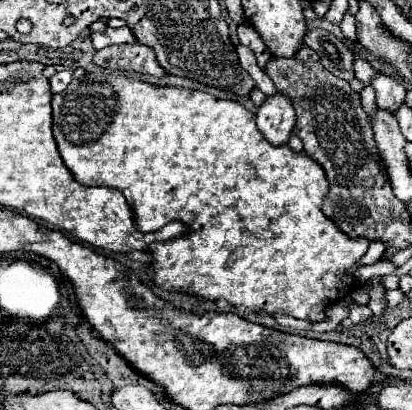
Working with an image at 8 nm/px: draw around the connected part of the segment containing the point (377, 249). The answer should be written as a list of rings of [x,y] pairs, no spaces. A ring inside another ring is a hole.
[[[377,240],[377,242],[371,242],[369,250],[365,252],[365,258],[359,260],[359,264],[361,264],[361,266],[365,266],[365,264],[375,264],[375,262],[381,258],[381,254],[385,252],[385,248],[387,248],[387,246],[385,246],[383,242],[379,242],[379,240]]]

